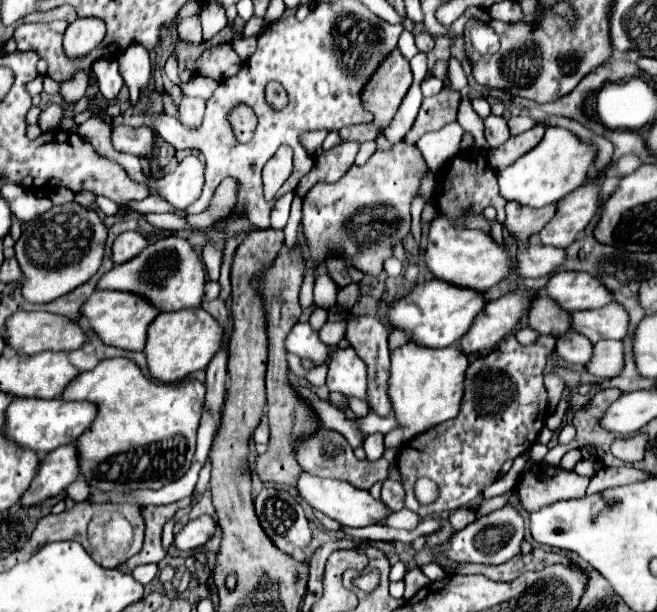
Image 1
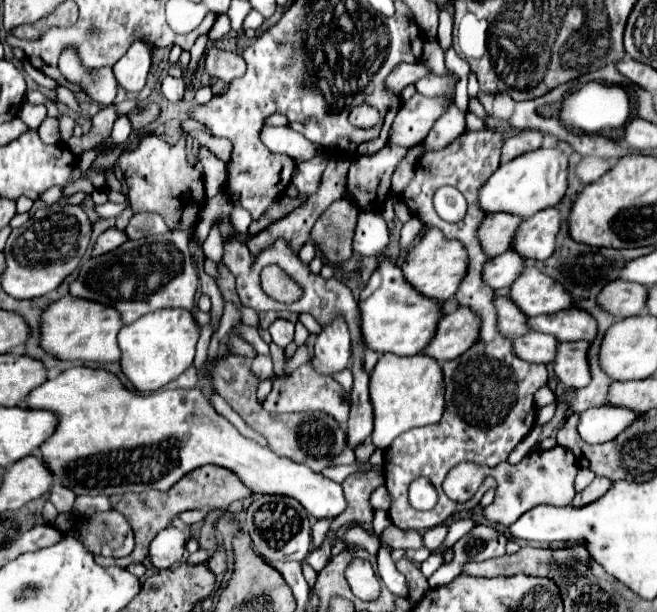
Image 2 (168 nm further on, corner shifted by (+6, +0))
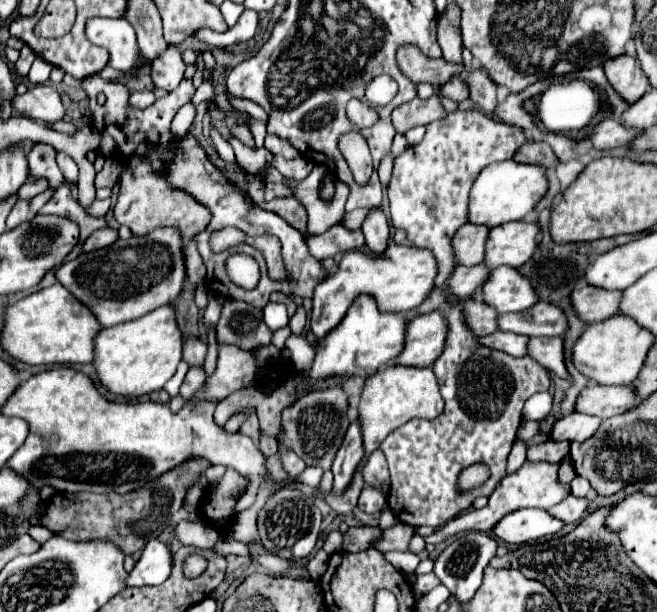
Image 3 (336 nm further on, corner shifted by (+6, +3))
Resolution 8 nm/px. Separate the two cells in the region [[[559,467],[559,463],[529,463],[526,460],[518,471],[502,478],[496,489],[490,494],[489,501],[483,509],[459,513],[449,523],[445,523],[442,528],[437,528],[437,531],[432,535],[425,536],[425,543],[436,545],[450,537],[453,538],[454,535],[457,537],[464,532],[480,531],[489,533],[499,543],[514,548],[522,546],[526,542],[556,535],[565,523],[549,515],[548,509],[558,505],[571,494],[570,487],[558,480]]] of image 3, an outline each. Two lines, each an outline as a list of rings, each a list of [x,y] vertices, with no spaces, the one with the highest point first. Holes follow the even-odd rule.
[[[526,460],[518,471],[502,478],[496,489],[490,494],[489,501],[483,509],[459,513],[449,523],[445,523],[442,528],[437,528],[437,531],[432,533],[432,535],[425,536],[425,543],[436,545],[450,539],[450,537],[453,538],[454,535],[457,537],[459,534],[468,531],[489,533],[494,524],[498,523],[499,519],[502,519],[504,515],[509,515],[511,511],[525,508],[548,511],[548,509],[551,509],[554,505],[558,505],[558,503],[561,503],[563,499],[566,499],[571,494],[570,487],[560,483],[560,480],[558,480],[559,467],[559,463],[529,463]]]
[[[525,508],[504,515],[489,531],[499,543],[509,547],[522,546],[526,542],[541,540],[557,534],[565,523],[555,519],[548,511]]]

